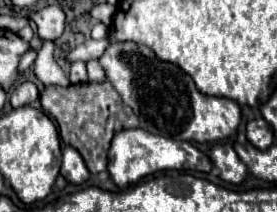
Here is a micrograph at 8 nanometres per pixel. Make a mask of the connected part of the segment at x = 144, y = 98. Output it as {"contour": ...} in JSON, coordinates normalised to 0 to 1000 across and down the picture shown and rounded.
{"contour":[[[401,198],[357,302],[386,340],[394,387],[437,443],[444,481],[502,547],[509,604],[625,660],[769,679],[848,632],[870,575],[863,491],[827,462],[726,443],[690,358],[610,292],[567,283],[531,226],[480,198]]]}

